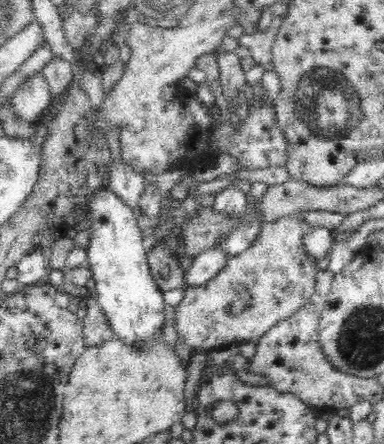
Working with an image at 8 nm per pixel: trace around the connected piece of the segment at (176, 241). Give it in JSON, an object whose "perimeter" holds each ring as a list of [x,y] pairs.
{"perimeter":[[[178,226],[155,241],[151,249],[145,249],[150,278],[161,292],[184,286],[184,267],[180,263],[182,252],[183,239]]]}

